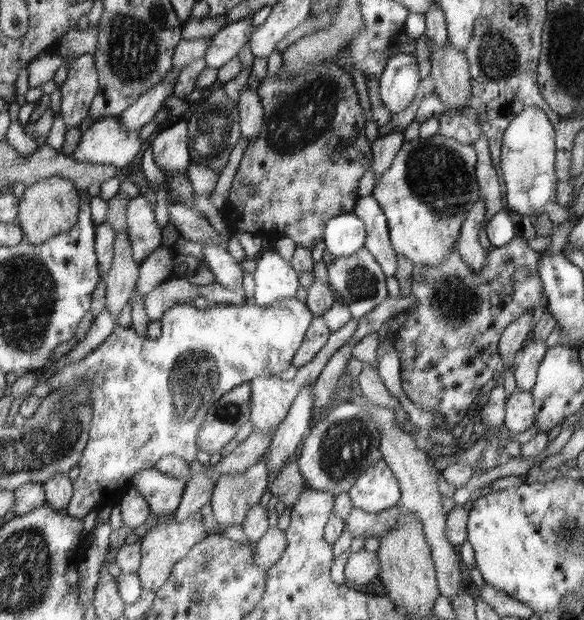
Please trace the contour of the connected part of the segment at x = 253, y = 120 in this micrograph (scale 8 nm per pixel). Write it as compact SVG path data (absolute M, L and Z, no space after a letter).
M253 81L242 91L237 109L242 136L249 142L254 141L260 135L263 125L263 106Z

